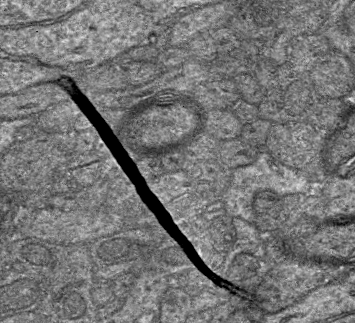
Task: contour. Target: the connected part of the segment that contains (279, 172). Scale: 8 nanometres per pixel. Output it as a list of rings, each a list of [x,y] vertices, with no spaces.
[[[263,148],[260,149],[254,162],[238,166],[232,170],[230,184],[221,196],[226,214],[231,217],[242,218],[249,223],[254,223],[257,213],[254,211],[253,202],[256,195],[265,190],[271,190],[280,197],[290,194],[307,195],[314,191],[314,185],[304,171],[282,164]]]

